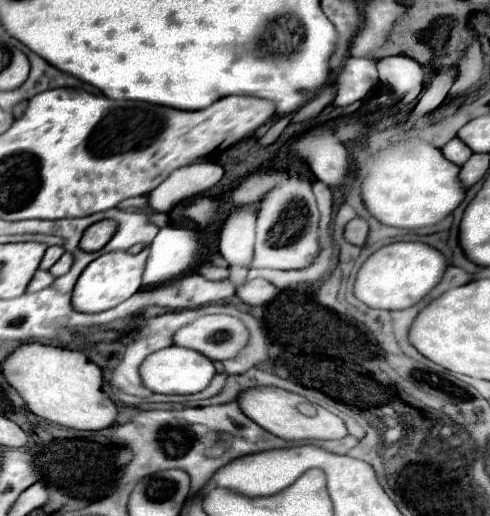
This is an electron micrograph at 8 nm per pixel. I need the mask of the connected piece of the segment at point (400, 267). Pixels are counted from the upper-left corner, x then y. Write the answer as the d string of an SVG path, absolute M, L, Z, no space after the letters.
M395 242L377 250L359 270L355 296L371 308L405 310L419 304L445 276L447 258L433 246L423 242Z

